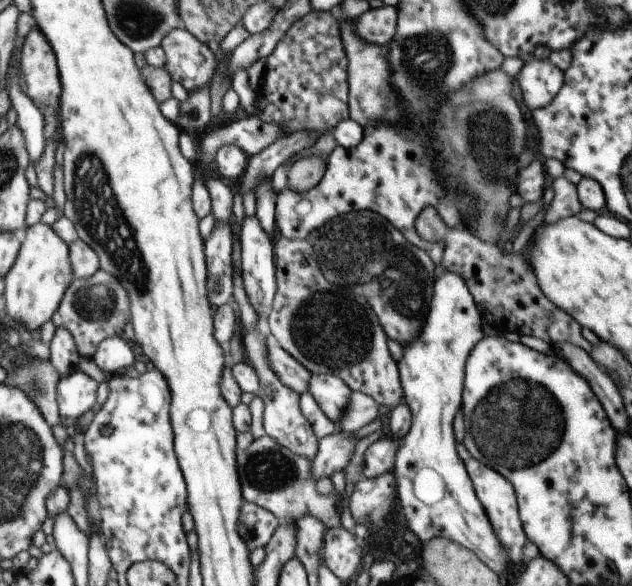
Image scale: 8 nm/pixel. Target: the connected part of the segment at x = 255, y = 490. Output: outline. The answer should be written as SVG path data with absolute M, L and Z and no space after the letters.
M267 434L255 439L249 448L237 452L244 500L266 507L280 521L294 522L305 516L313 516L323 522L327 529L342 526L341 515L335 509L335 492L327 496L317 492L317 480L311 476L309 458L297 456Z

